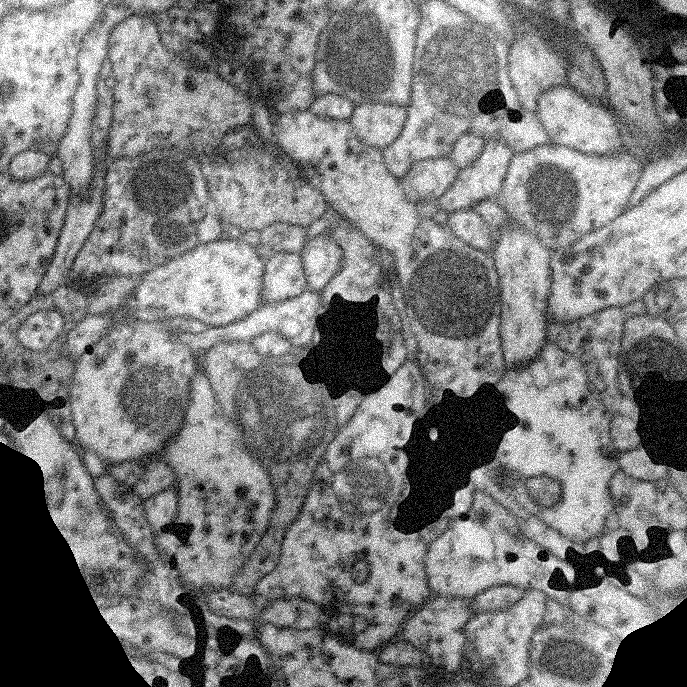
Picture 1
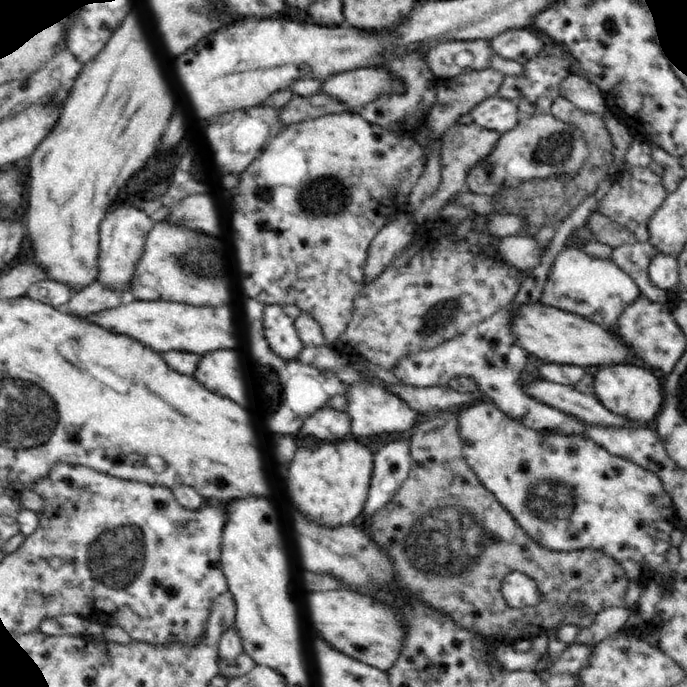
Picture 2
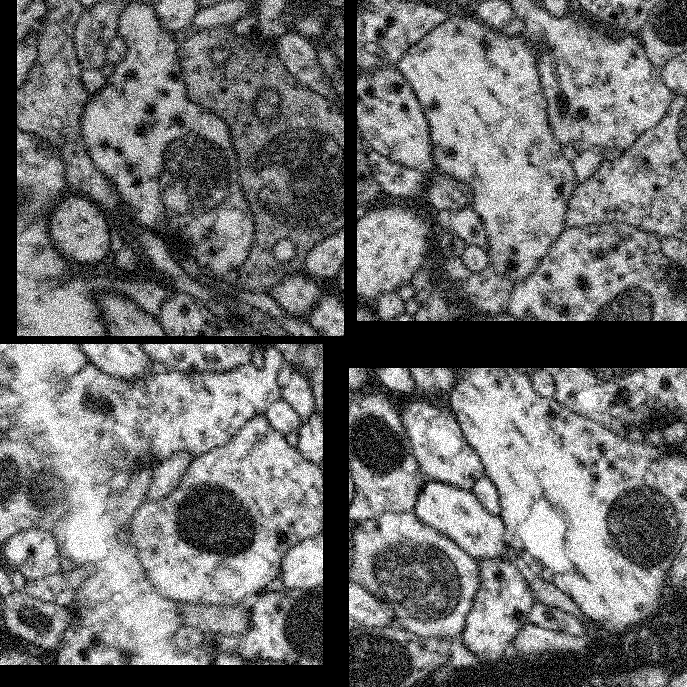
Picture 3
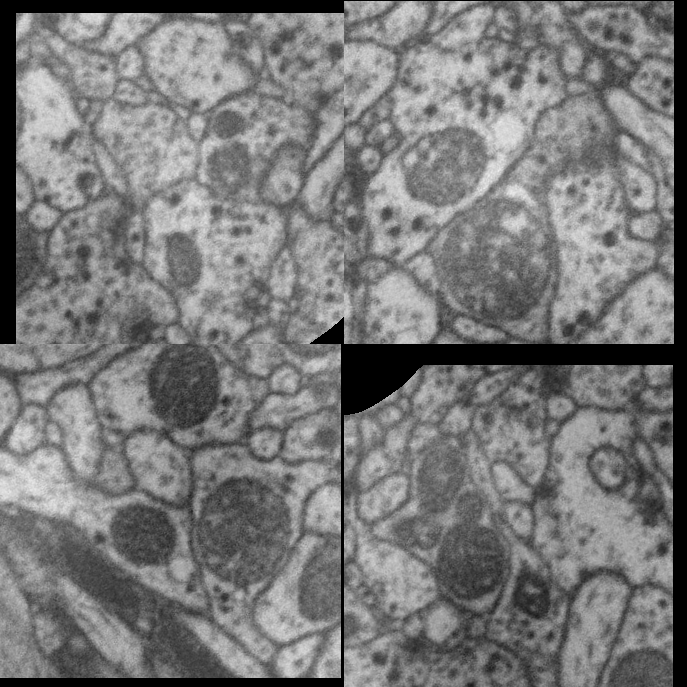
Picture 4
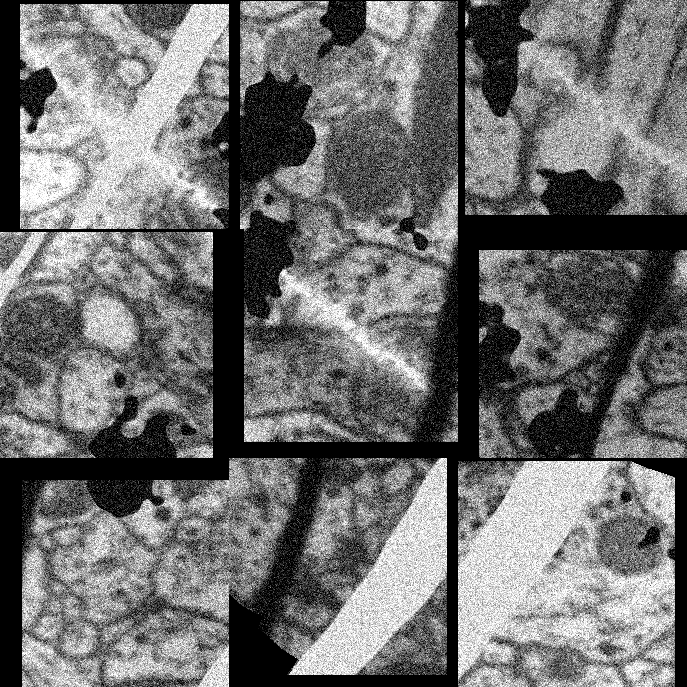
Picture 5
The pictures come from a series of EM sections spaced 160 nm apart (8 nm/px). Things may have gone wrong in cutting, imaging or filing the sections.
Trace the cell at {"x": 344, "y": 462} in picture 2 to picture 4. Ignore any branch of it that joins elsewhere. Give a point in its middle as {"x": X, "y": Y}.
{"x": 193, "y": 63}

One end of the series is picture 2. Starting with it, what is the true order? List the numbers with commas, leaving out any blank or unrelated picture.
2, 3, 5, 4, 1

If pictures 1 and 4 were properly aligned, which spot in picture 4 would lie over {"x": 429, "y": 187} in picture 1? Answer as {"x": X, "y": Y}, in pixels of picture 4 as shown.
{"x": 302, "y": 422}

